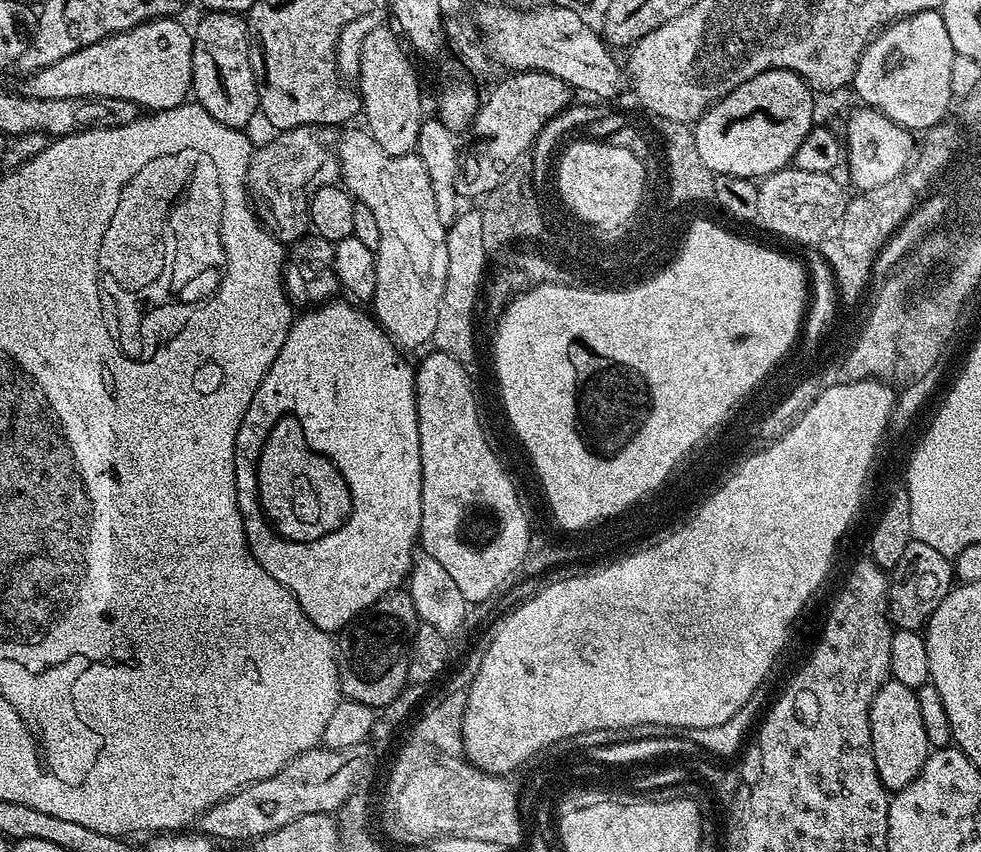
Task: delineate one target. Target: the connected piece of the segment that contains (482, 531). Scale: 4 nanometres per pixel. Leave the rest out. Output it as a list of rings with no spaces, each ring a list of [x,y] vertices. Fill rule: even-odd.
[[[429,351],[430,354],[421,362],[420,368],[415,369],[416,374],[416,413],[418,414],[418,438],[420,439],[420,449],[422,450],[422,522],[420,523],[419,547],[423,555],[438,558],[438,563],[450,574],[450,579],[462,590],[462,598],[466,598],[469,605],[483,605],[483,600],[488,600],[512,575],[521,571],[522,565],[529,555],[530,547],[528,543],[532,540],[532,528],[528,525],[528,516],[524,513],[524,504],[520,501],[520,496],[516,493],[516,484],[508,477],[506,469],[500,465],[500,460],[496,457],[494,449],[488,445],[488,440],[484,437],[484,428],[480,425],[480,412],[476,409],[476,396],[472,393],[472,380],[468,377],[468,372],[463,363],[455,360],[450,354],[445,352]]]

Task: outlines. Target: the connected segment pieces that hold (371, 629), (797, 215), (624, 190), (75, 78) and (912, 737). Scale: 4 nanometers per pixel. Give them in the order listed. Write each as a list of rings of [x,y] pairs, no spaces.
[[[389,592],[381,600],[376,600],[339,633],[336,669],[340,675],[343,699],[362,702],[366,706],[381,710],[393,702],[408,684],[412,643],[422,616],[418,611],[417,601],[405,592]]]
[[[789,166],[759,181],[759,223],[774,234],[800,244],[819,245],[831,226],[845,212],[847,194],[831,173],[817,174]]]
[[[582,138],[559,153],[554,168],[556,188],[571,215],[591,224],[620,224],[634,215],[637,201],[642,198],[643,184],[647,180],[645,161],[640,161],[631,147],[620,142]]]
[[[176,18],[147,20],[145,24],[134,26],[125,32],[115,32],[105,40],[94,42],[42,70],[31,73],[22,87],[23,95],[34,98],[82,98],[101,96],[102,98],[126,98],[134,102],[137,109],[161,112],[185,103],[192,91],[192,37],[190,28],[179,24]]]
[[[889,678],[880,687],[878,694],[874,694],[874,702],[868,709],[874,766],[878,778],[889,790],[904,788],[914,782],[914,778],[918,778],[930,751],[916,693],[913,689],[902,686],[902,682]]]

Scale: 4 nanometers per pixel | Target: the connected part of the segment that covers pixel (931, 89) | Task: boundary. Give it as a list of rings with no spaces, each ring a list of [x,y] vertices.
[[[939,11],[919,12],[913,16],[903,16],[901,20],[893,20],[891,24],[880,29],[875,36],[869,40],[868,45],[864,48],[864,53],[860,55],[860,61],[856,67],[856,73],[850,85],[851,91],[856,91],[860,95],[859,103],[861,105],[877,108],[882,114],[886,114],[886,118],[890,118],[895,124],[901,124],[902,127],[909,130],[927,130],[933,128],[935,124],[941,123],[945,119],[944,116],[948,112],[948,107],[953,107],[954,97],[950,88],[950,70],[953,69],[953,61],[956,56],[954,46],[950,42],[950,33],[946,31],[946,22],[943,15]]]

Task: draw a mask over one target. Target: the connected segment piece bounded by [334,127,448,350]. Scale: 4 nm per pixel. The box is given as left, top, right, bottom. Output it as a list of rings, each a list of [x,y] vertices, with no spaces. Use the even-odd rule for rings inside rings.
[[[363,127],[351,128],[334,151],[340,162],[343,187],[359,203],[370,206],[378,221],[380,245],[374,249],[378,286],[370,301],[371,311],[376,323],[401,349],[427,345],[434,334],[434,326],[438,326],[438,306],[442,302],[442,290],[446,290],[448,265],[448,234],[445,224],[438,222],[430,174],[426,174],[420,156],[386,154]]]

